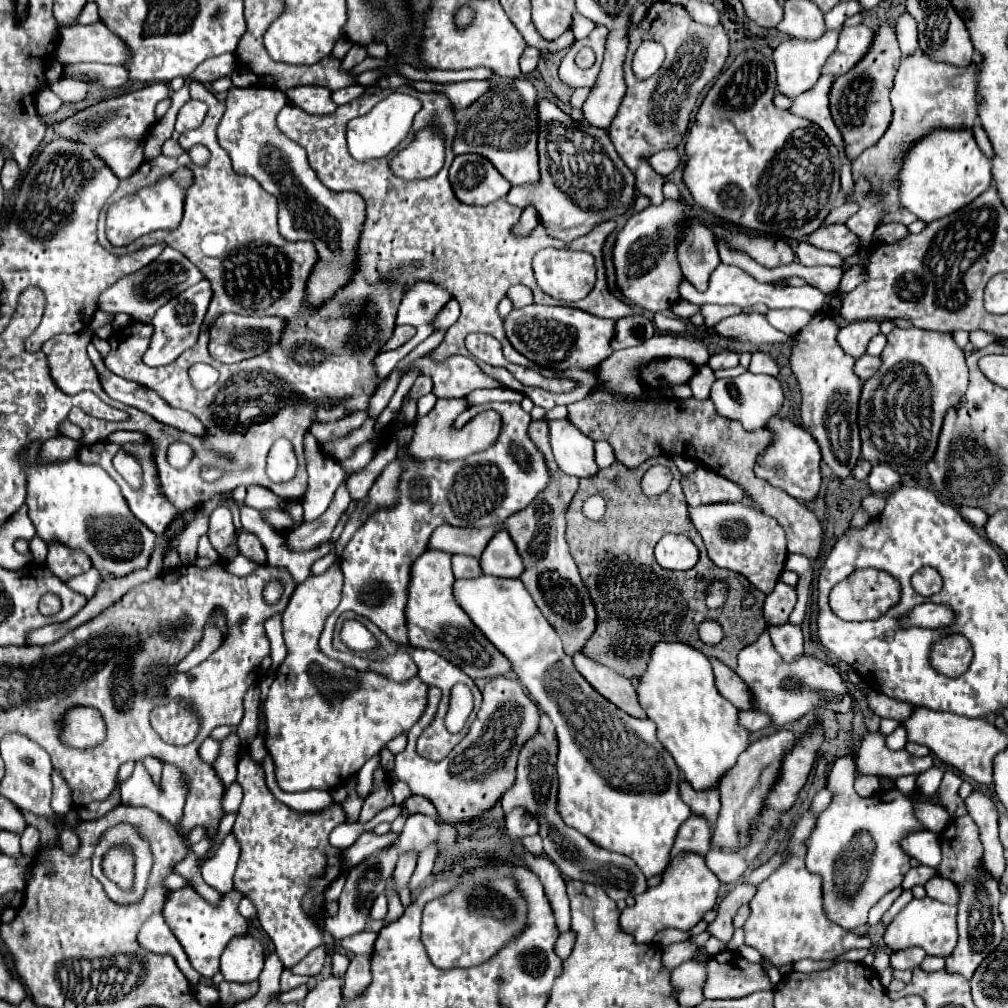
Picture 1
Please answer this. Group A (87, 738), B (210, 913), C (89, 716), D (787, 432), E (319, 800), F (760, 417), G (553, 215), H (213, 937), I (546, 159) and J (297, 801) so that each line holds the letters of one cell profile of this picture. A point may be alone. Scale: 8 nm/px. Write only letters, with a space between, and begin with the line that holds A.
A C
B H
D
E J
F
G I

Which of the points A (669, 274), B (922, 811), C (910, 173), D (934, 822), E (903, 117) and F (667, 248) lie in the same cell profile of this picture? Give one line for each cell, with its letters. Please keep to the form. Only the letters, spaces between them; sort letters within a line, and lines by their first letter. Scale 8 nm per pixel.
A F
B D
C
E

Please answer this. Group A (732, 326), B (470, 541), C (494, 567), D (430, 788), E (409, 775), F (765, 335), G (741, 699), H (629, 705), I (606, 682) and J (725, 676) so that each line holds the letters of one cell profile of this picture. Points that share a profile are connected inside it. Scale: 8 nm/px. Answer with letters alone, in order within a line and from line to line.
A F
B
C
D E
G J
H I

